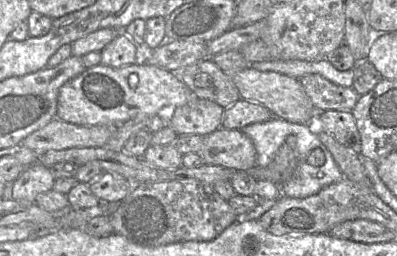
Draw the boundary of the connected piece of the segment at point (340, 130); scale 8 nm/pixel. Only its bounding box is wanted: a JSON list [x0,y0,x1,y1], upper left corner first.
[307,111,361,154]

